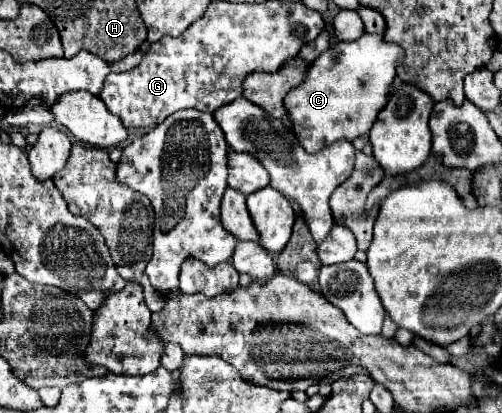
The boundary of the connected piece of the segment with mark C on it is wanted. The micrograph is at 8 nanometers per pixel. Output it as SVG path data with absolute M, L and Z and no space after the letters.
M368 33L356 41L334 43L326 49L308 67L304 83L284 97L284 107L302 147L316 153L334 141L352 141L368 133L376 115L388 103L388 87L396 77L396 67L402 55L404 51L394 43L386 43L382 35Z

